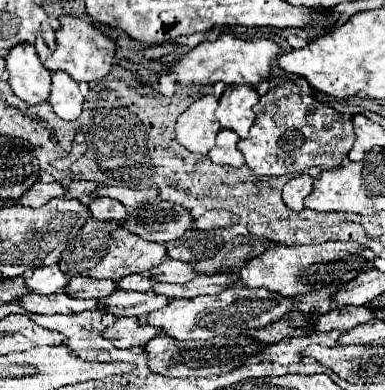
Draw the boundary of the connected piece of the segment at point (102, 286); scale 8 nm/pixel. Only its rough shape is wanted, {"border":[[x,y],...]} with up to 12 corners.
{"border":[[73,277],[67,295],[107,299],[119,291],[115,279]]}

